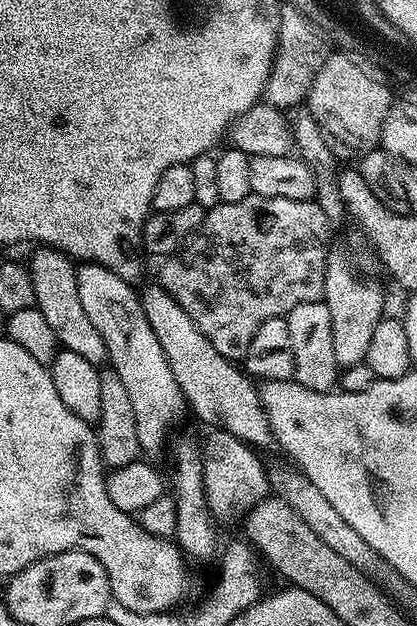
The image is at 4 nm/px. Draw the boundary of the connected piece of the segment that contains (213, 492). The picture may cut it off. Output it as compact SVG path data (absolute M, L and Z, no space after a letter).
M221 430L207 431L206 441L201 441L202 473L204 474L204 494L206 505L215 521L234 520L245 517L246 513L267 499L271 491L270 478L266 466L257 451L240 438Z

